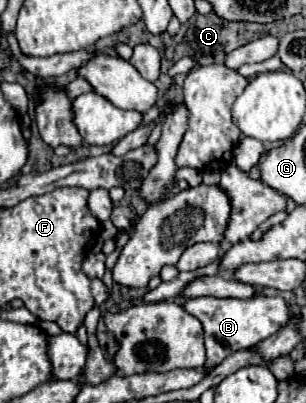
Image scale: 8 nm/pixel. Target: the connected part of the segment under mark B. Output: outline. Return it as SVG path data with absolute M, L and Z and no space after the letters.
M200 296L186 300L184 308L190 316L198 318L202 324L204 346L206 346L206 362L202 368L206 368L206 374L226 356L266 340L288 322L288 304L280 296L254 296L248 300Z

